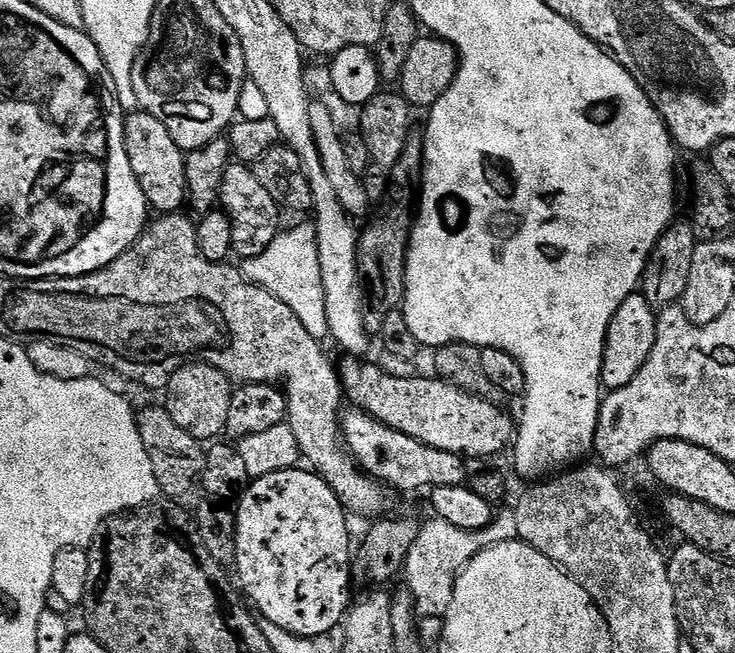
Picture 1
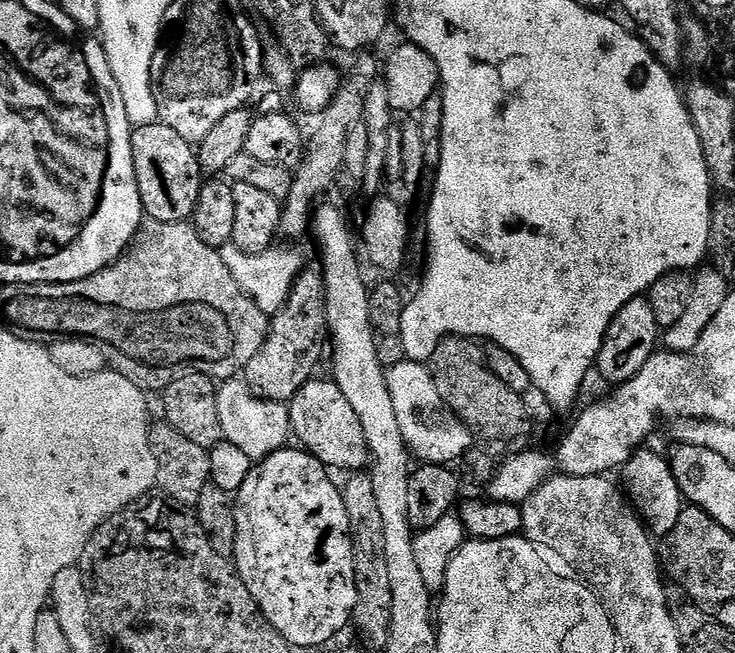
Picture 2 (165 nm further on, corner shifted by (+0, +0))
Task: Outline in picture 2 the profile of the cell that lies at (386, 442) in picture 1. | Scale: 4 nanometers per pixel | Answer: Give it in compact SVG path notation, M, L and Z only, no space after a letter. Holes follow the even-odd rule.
M313 378L290 401L290 415L292 418L291 435L296 436L304 451L316 456L324 463L325 468L356 474L367 469L370 464L370 453L366 434L362 430L362 422L358 422L358 414L346 402L346 394L337 386L335 379L320 380Z

